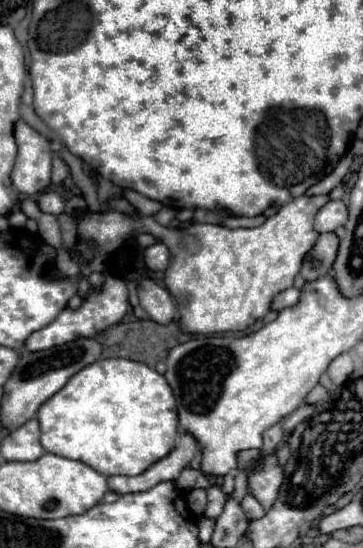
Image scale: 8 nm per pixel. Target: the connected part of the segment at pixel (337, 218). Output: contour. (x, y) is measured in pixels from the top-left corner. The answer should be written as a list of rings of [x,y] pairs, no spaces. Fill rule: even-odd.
[[[341,200],[327,202],[315,216],[315,232],[333,232],[347,222],[347,206]]]

